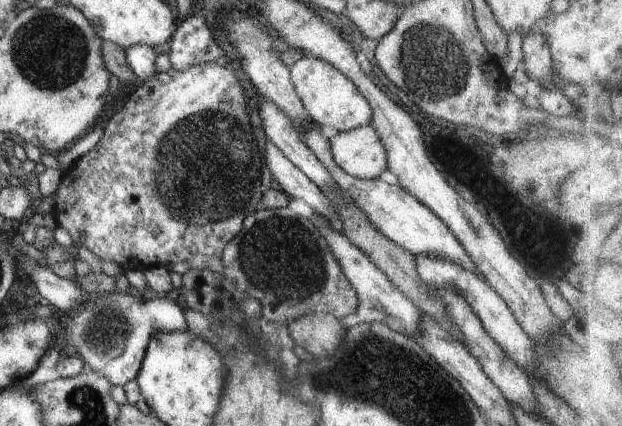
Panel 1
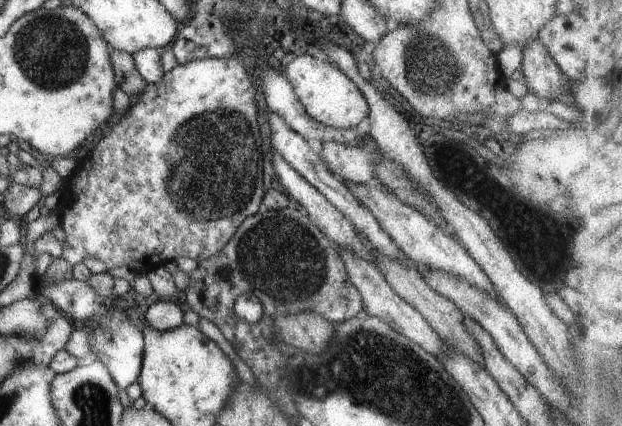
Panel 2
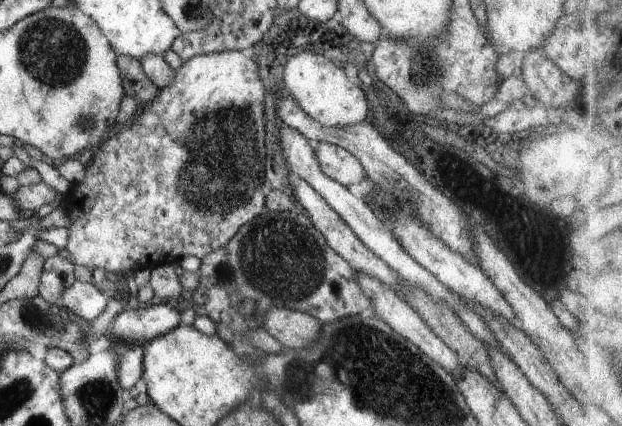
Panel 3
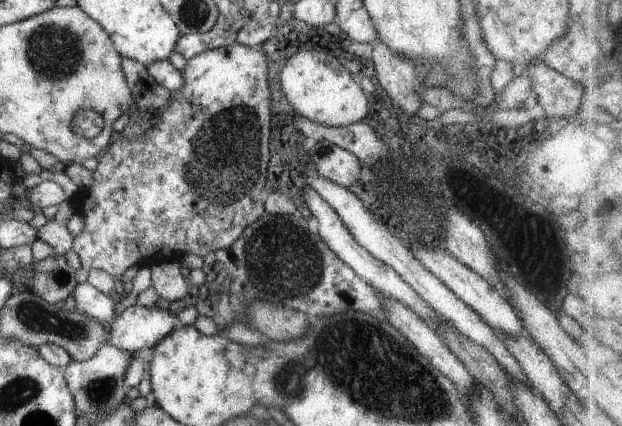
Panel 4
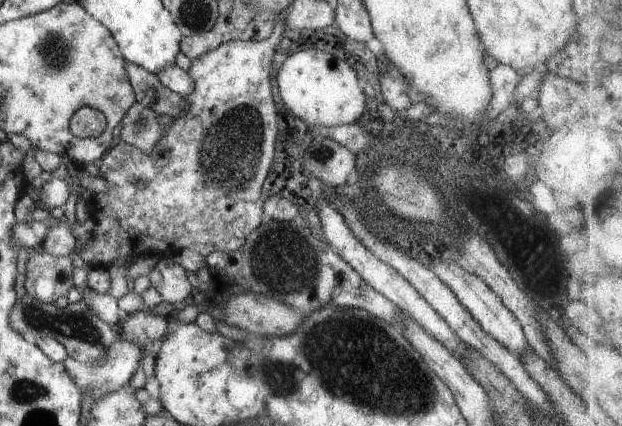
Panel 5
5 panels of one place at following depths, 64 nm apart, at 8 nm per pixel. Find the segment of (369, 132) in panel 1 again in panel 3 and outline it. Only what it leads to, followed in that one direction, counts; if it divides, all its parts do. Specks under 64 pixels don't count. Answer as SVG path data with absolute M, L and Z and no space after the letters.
M322 142L316 146L313 154L318 160L321 172L344 187L360 184L367 178L358 158L344 148Z

